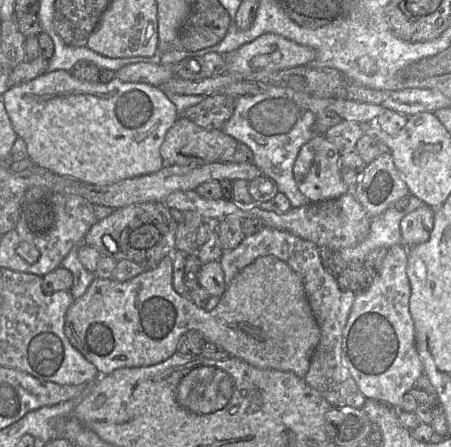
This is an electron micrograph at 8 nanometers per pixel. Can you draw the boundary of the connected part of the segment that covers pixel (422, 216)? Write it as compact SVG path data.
M427 204L406 214L401 222L402 244L407 248L426 242L434 225L434 209Z

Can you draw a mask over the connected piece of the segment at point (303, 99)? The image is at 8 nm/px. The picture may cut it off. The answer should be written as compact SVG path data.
M262 86L262 91L256 95L236 98L234 112L221 130L238 143L246 144L252 150L253 163L262 175L275 181L278 192L288 198L291 207L301 207L310 201L295 183L293 165L300 148L316 135L313 125L318 114L333 101L332 98L316 97L289 87Z

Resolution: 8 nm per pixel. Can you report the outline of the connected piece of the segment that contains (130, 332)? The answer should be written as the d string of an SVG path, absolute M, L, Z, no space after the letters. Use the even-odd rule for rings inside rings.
M174 252L159 265L136 277L119 282L95 277L87 291L74 299L66 312L64 333L69 342L92 364L100 375L125 367L151 366L171 357L180 338L189 330L199 331L207 342L220 346L230 357L260 369L291 372L304 378L320 340L320 329L311 311L300 277L275 256L262 256L243 268L227 285L220 302L211 311L196 306L187 295L178 294L172 283Z

